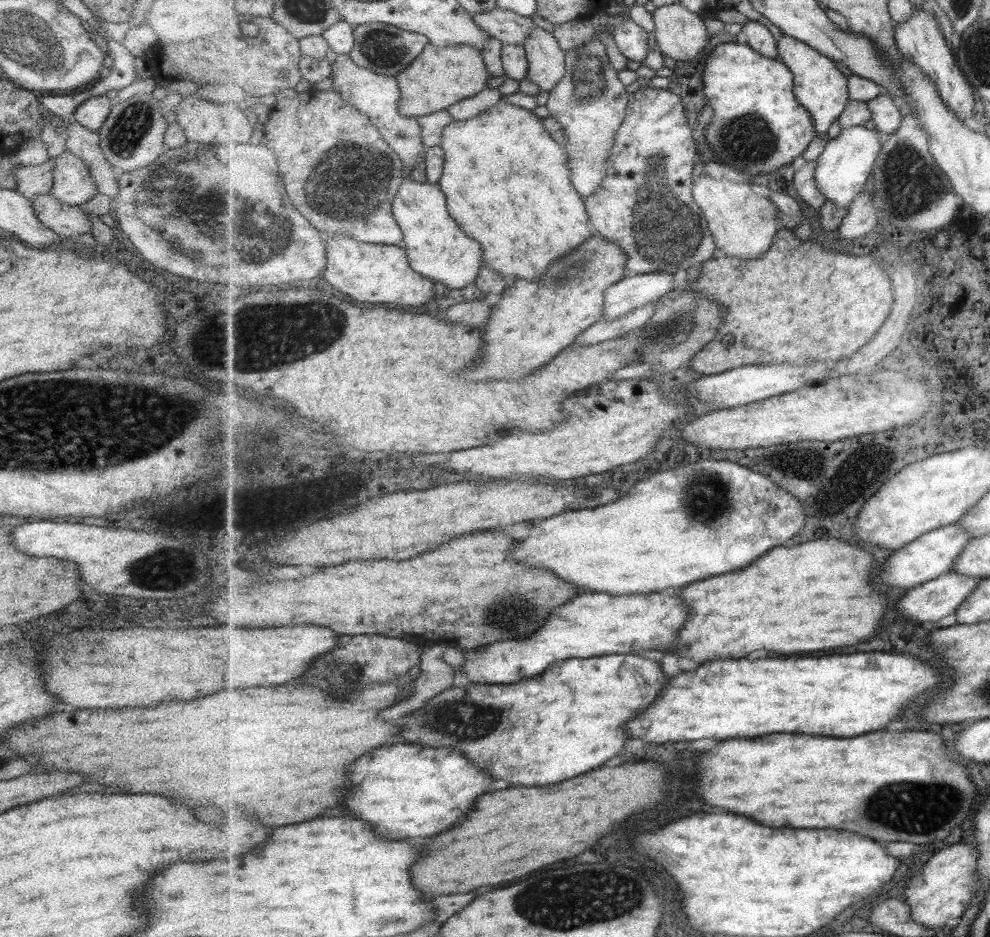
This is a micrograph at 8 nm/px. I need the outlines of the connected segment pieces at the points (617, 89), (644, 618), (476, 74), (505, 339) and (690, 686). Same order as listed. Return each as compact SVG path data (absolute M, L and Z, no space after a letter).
M598 34L584 46L572 48L566 52L566 75L549 94L548 109L551 117L561 124L567 135L569 144L565 145L568 152L568 167L571 169L573 186L582 197L589 198L600 190L607 177L607 167L610 154L615 145L615 137L627 119L630 93L625 90L626 84L618 76L618 70L612 67L606 46L602 44Z
M587 592L577 596L575 600L567 602L561 608L555 608L549 616L549 620L538 631L524 639L497 641L488 647L480 649L463 649L464 663L453 673L461 681L471 683L489 684L513 684L523 678L531 678L547 671L553 663L567 658L591 658L591 656L605 656L605 654L635 654L641 650L667 650L677 640L679 628L683 626L683 620L687 620L687 606L683 612L683 600L677 596L665 596L665 594L651 594L651 600L647 594L641 596L609 596L609 594L597 594Z
M429 43L425 50L395 76L400 88L399 113L403 117L421 117L447 111L457 102L483 92L491 78L482 51L468 44L439 47Z
M597 234L577 251L553 262L541 280L531 282L518 279L515 281L511 287L504 290L500 301L493 305L488 322L483 326L485 346L483 346L479 362L475 364L475 368L467 370L461 378L477 380L477 382L479 380L487 382L489 378L491 380L517 380L546 367L560 352L570 344L574 344L582 332L601 320L604 315L604 292L609 286L625 277L627 261L628 256L619 245Z
M859 652L835 654L823 658L761 658L749 660L717 660L699 666L693 672L675 676L665 684L661 696L639 716L631 718L625 728L629 738L645 742L693 742L701 738L757 738L763 734L791 732L815 736L861 736L885 728L885 724L899 718L899 712L911 704L919 694L939 684L939 670L903 654Z

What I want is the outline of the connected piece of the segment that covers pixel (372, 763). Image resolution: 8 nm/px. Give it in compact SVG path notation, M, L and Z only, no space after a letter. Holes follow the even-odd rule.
M413 744L383 746L371 754L361 756L349 766L351 790L345 798L347 810L359 820L369 822L377 836L385 838L409 838L409 836L435 836L461 822L475 804L475 798L485 794L493 780L477 770L463 752L437 750ZM361 784L361 790L359 790Z

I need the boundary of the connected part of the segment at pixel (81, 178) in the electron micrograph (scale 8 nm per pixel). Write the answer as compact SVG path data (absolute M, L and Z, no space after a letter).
M69 151L53 161L52 187L48 195L71 206L83 206L96 193L89 169Z

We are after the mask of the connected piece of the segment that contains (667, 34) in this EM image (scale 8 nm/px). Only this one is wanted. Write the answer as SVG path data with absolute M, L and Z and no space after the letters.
M680 1L653 12L655 41L663 54L675 61L692 61L707 46L709 33L703 17L685 8Z

